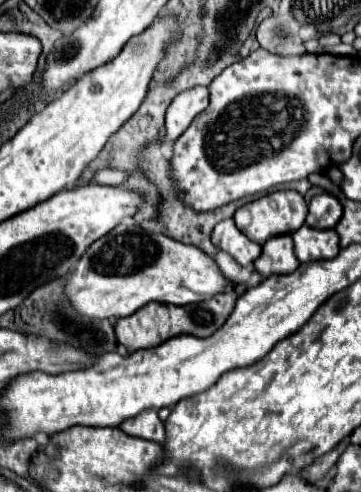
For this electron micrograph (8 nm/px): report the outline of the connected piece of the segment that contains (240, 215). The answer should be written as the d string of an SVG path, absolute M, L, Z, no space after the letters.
M275 191L275 193L263 195L255 201L245 203L233 215L239 231L243 231L251 241L255 241L259 245L263 245L267 239L271 239L275 235L295 233L305 223L305 217L307 217L307 203L305 203L303 195L297 191Z

